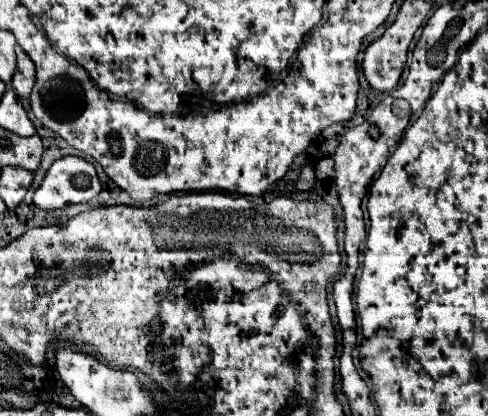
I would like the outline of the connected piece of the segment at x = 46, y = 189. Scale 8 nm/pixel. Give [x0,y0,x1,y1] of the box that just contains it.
[33,156,101,210]

